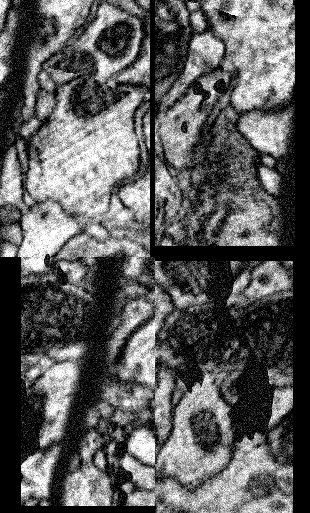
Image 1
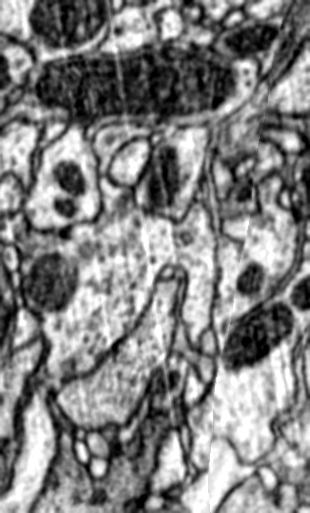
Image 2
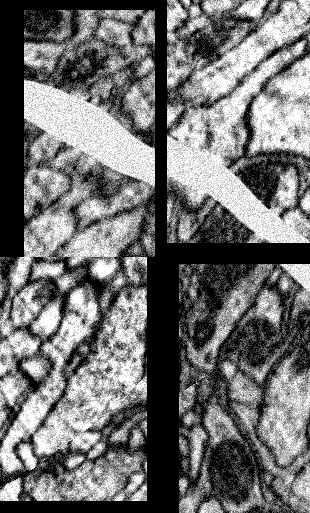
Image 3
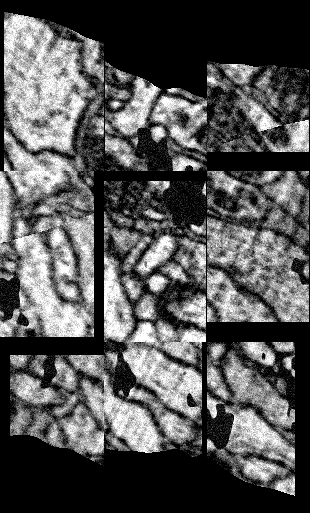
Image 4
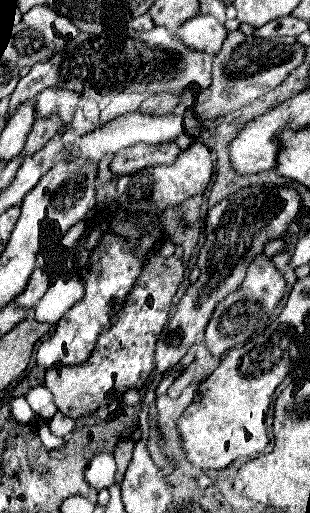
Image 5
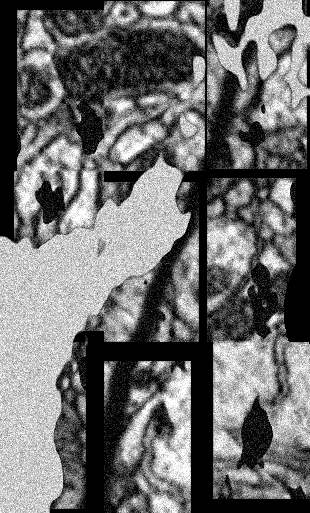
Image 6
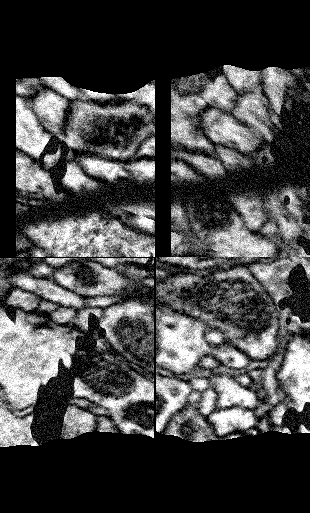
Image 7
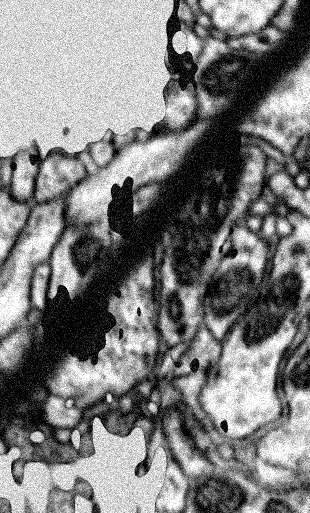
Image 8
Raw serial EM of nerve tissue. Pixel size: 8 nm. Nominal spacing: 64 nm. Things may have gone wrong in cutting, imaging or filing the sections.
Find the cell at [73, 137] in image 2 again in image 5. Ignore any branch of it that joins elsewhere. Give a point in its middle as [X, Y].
[61, 199]

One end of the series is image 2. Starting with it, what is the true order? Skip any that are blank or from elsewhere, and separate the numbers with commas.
2, 1, 6, 7, 5, 8, 4, 3

